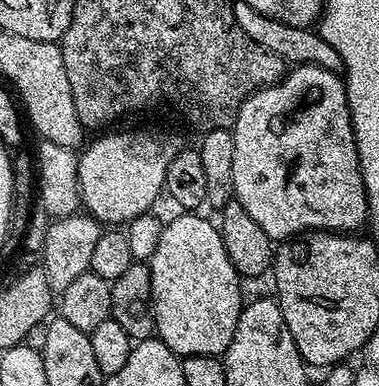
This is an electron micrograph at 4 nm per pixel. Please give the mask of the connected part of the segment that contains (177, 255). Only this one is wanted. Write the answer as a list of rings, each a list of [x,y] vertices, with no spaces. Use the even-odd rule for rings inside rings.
[[[180,212],[177,215],[177,218],[167,219],[164,222],[162,237],[158,239],[158,248],[154,248],[154,256],[147,261],[150,268],[150,288],[152,289],[152,315],[156,321],[154,334],[178,356],[195,356],[197,354],[220,356],[223,355],[225,348],[230,344],[230,340],[234,336],[234,328],[238,324],[238,316],[242,309],[242,301],[240,302],[242,279],[237,274],[234,264],[230,264],[230,256],[226,256],[226,244],[220,235],[219,225],[213,219],[211,222],[210,219],[203,218],[203,213],[200,212]]]

